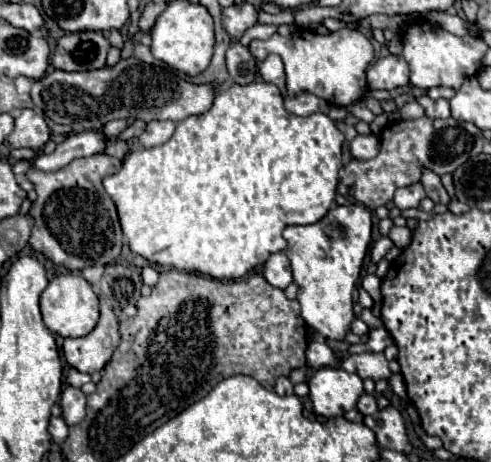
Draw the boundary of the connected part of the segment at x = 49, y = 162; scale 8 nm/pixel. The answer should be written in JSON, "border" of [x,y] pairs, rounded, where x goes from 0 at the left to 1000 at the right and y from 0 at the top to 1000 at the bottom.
{"border":[[[208,286],[147,290],[126,312],[118,312],[106,333],[86,333],[86,338],[77,333],[65,346],[65,359],[86,372],[122,368],[126,359],[143,355],[151,342],[175,342],[175,338],[208,329],[216,312],[220,312],[220,303],[212,303]]]}

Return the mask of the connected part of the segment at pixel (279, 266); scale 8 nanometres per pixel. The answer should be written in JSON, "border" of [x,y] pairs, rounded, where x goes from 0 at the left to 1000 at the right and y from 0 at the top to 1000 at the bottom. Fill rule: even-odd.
{"border":[[[562,545],[554,550],[542,571],[538,571],[538,602],[562,619],[562,623],[582,623],[595,610],[595,584],[591,584],[591,567],[587,554],[578,545]]]}

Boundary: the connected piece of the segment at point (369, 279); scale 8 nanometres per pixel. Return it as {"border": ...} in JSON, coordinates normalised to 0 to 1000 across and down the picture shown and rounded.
{"border":[[[764,593],[747,595],[737,602],[735,621],[752,634],[762,656],[774,658],[778,654],[774,630],[776,606]]]}

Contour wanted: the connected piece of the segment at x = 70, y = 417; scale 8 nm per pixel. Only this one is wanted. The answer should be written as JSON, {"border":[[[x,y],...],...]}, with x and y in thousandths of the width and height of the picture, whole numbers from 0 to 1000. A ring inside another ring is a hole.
{"border":[[[138,835],[126,848],[126,887],[130,887],[130,909],[138,913],[138,922],[159,918],[171,900],[175,900],[175,853],[163,840]]]}

